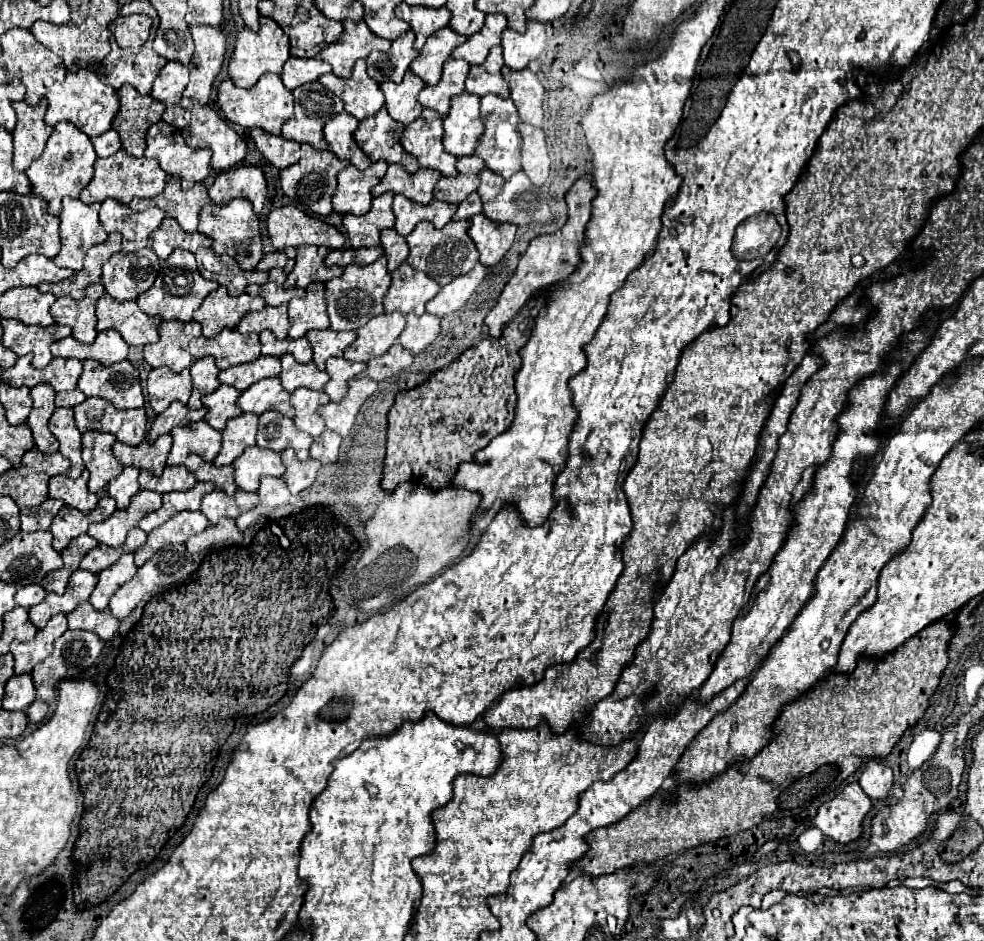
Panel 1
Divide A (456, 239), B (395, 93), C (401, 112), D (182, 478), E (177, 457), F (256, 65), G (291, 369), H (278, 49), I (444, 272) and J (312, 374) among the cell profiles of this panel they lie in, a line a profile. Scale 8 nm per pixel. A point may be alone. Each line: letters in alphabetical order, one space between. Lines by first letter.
A I
B C
D
E
F H
G J

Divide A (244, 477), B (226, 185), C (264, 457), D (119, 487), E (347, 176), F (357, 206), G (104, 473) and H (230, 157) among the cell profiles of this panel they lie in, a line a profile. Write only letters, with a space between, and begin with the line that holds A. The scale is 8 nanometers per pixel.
A C
B
D
E F
G
H

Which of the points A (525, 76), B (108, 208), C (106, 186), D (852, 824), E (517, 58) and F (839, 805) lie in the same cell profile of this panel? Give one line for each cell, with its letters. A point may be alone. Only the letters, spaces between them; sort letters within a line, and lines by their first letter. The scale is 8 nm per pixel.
A
B
C
D F
E

